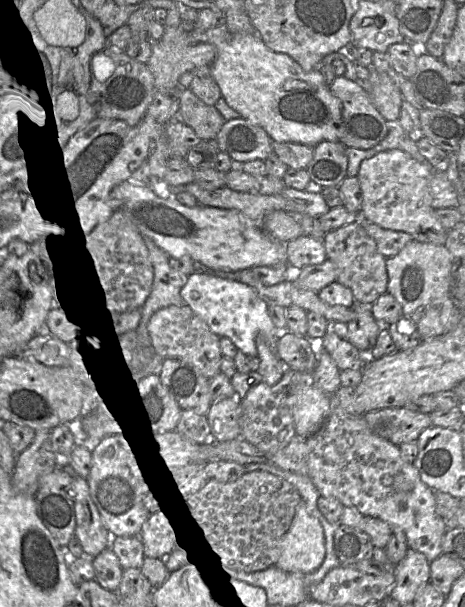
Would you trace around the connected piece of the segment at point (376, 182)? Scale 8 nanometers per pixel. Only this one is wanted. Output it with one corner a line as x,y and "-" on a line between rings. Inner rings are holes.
399,149
364,159
357,174
363,194
361,217
385,229
406,232
414,240
445,245
448,230
437,218
431,201
429,184
433,173
427,162
419,162

